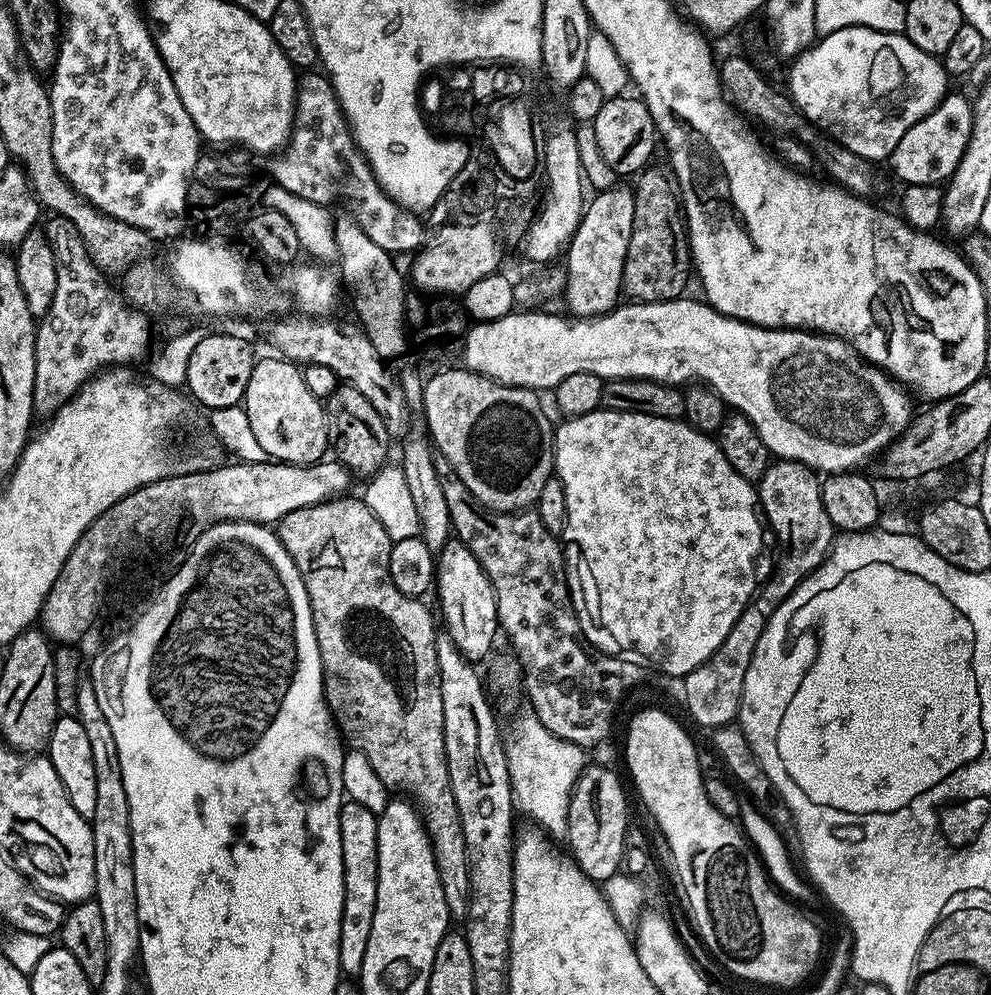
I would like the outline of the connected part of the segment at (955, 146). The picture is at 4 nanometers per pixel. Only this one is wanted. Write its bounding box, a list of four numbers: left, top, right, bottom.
[890,94,973,186]

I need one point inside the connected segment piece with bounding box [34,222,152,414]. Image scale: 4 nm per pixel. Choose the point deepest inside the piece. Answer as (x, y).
(89, 327)

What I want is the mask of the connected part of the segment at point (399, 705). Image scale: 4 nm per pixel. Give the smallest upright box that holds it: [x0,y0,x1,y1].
[278,494,470,922]

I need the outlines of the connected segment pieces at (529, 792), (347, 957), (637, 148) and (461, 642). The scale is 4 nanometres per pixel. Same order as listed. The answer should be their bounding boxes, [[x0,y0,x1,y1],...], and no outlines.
[[504,710,586,834],[338,799,378,978],[590,94,658,177],[434,539,498,661]]

